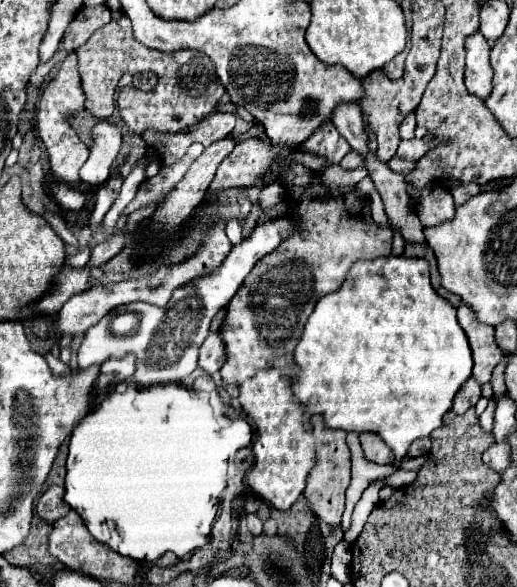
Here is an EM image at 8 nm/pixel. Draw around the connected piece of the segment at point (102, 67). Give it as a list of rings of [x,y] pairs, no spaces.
[[[126,17],[118,21],[110,21],[102,29],[98,29],[86,45],[78,51],[78,73],[82,79],[82,89],[86,93],[86,109],[98,117],[108,119],[114,111],[114,89],[124,73],[156,73],[158,83],[156,89],[150,93],[150,107],[154,103],[154,129],[158,131],[182,131],[186,127],[196,125],[202,117],[214,111],[220,97],[226,93],[214,63],[202,51],[176,51],[176,53],[162,53],[144,47],[132,35],[130,21]]]

